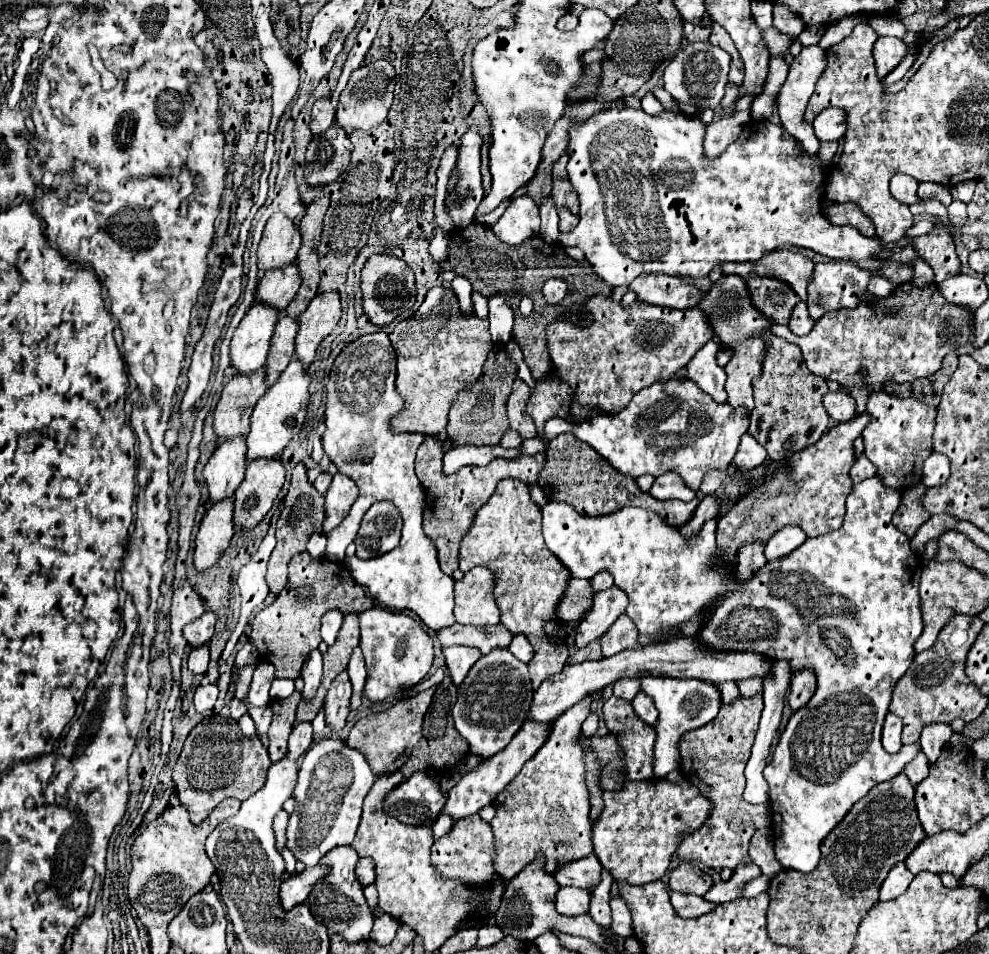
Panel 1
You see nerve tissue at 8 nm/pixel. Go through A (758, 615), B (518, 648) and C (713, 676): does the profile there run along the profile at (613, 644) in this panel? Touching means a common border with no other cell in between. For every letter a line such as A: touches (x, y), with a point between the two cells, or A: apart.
A: touches (633, 622)
B: apart
C: touches (623, 649)

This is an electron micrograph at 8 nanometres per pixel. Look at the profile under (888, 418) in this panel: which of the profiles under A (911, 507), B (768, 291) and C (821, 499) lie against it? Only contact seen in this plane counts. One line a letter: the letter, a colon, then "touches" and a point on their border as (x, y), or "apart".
A: touches (911, 486)
B: apart
C: touches (868, 423)

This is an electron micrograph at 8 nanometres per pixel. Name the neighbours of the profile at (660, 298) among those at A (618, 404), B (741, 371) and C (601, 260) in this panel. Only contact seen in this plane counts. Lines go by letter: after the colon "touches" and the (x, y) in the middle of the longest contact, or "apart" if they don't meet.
A: touches (665, 306)
B: touches (698, 299)
C: touches (663, 273)

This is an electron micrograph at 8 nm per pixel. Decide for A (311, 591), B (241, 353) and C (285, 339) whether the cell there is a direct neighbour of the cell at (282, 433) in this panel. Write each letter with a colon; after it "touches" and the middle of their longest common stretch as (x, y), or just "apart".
A: apart
B: apart
C: touches (280, 373)

